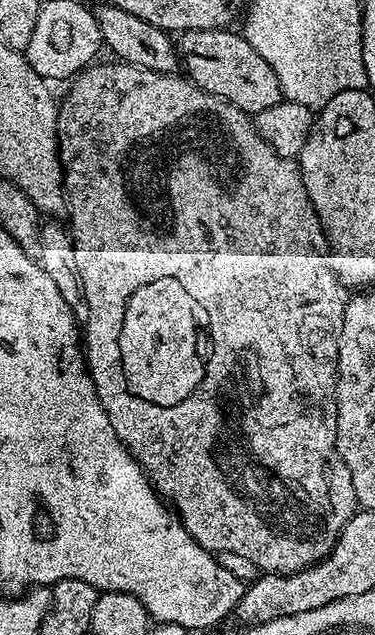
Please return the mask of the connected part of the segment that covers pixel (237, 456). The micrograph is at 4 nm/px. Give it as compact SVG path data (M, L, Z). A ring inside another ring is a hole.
M109 60L103 66L91 64L81 71L69 83L70 91L66 99L61 99L58 107L58 155L62 161L62 185L66 196L66 214L70 238L74 242L76 252L76 272L80 276L82 285L82 300L84 303L84 315L86 314L86 326L84 322L84 357L90 371L90 379L98 389L98 399L108 412L108 420L116 432L118 439L125 444L127 452L142 465L146 477L150 479L159 498L165 500L172 507L178 519L188 528L188 532L204 549L211 552L223 550L224 552L236 552L245 559L252 560L259 571L267 574L295 574L309 566L315 566L330 555L330 549L338 539L338 534L352 520L352 516L359 509L358 497L352 488L352 472L348 472L348 464L338 451L338 429L336 428L336 384L338 383L338 349L340 348L340 332L344 324L344 312L346 311L347 289L339 281L338 275L332 269L332 258L328 253L326 231L322 229L322 221L316 216L314 205L310 202L308 192L304 188L302 170L293 158L285 158L275 152L266 143L254 128L251 115L243 110L235 110L226 102L215 101L209 94L204 93L200 87L194 85L189 78L179 76L177 73L157 74L148 68L133 66L121 60ZM202 114L202 122L206 126L219 126L222 130L214 130L209 134L206 130L185 130L178 126L185 118L194 118Z

